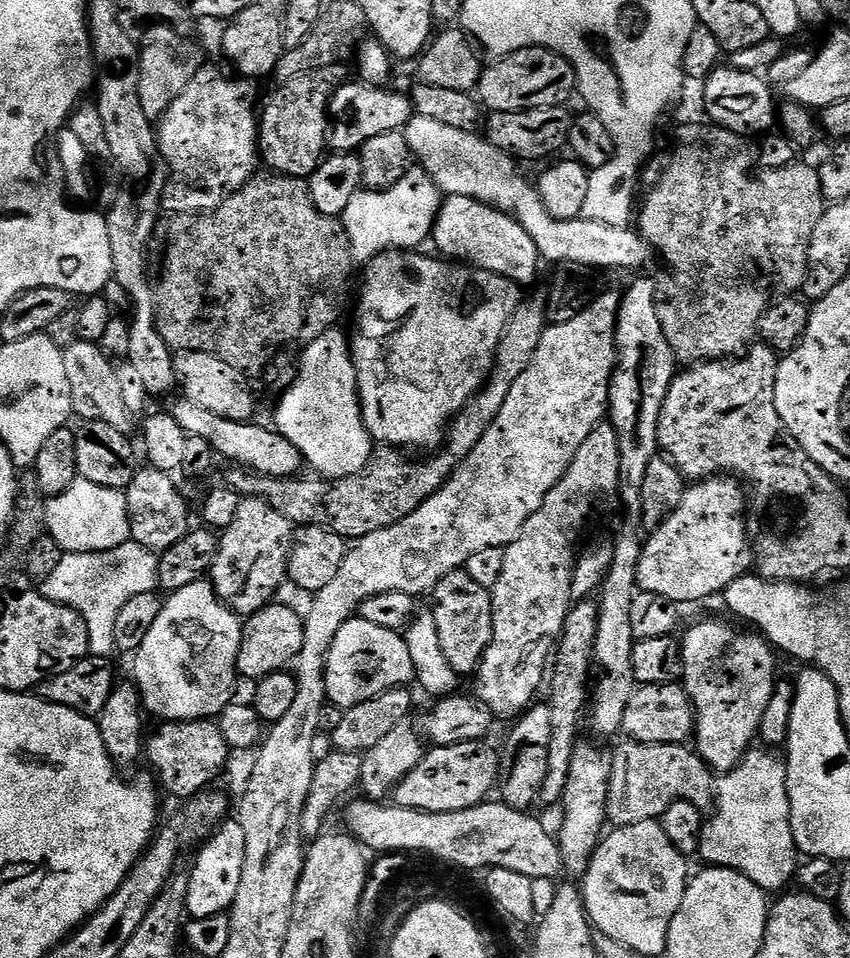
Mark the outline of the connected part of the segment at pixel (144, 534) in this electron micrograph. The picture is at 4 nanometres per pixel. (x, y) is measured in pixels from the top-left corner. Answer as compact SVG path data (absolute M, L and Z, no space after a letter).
M144 466L137 471L136 477L129 482L126 489L131 539L157 554L174 546L174 542L181 540L190 528L184 496L176 489L172 480L175 479L169 473Z

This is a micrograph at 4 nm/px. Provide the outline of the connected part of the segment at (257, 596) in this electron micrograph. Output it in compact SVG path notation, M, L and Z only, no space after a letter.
M263 498L241 499L238 510L234 514L228 527L223 529L218 540L216 557L212 563L210 573L210 583L216 595L241 618L252 616L260 608L273 603L276 591L280 588L280 583L285 583L288 575L288 555L292 549L292 533L294 525L274 506L268 504Z

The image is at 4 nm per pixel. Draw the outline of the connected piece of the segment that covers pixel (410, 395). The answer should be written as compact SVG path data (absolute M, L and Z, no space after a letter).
M389 250L383 252L381 256L373 258L363 269L364 289L360 292L360 305L356 308L356 333L351 333L350 351L352 364L356 367L356 389L360 392L360 413L373 441L384 446L436 450L441 447L442 441L445 439L446 429L449 427L452 417L463 408L470 397L480 391L488 373L491 372L492 362L496 358L496 347L506 330L508 319L520 305L522 292L513 280L507 280L493 272L481 272L478 268L465 266L459 262L449 262L444 258L431 260L428 256L416 255L420 254L408 255L400 250Z

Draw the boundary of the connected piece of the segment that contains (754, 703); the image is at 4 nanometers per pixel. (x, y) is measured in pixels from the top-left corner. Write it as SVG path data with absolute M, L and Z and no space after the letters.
M704 620L701 624L694 625L685 636L682 636L680 645L684 663L682 686L688 691L692 706L696 709L694 748L699 752L705 764L720 774L736 767L753 747L752 739L754 741L757 739L762 726L762 716L767 706L770 705L771 696L775 693L778 681L777 653L763 636L751 635L739 636L730 625L723 624L720 620Z

